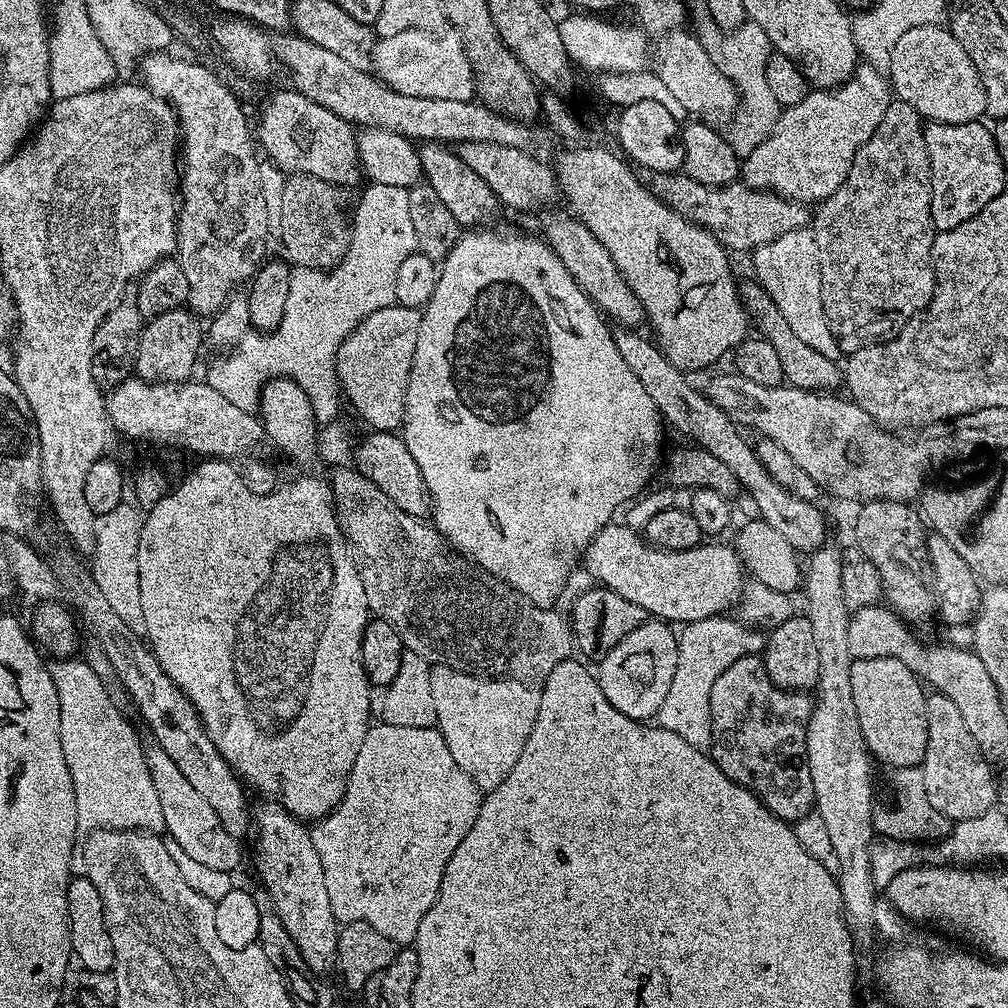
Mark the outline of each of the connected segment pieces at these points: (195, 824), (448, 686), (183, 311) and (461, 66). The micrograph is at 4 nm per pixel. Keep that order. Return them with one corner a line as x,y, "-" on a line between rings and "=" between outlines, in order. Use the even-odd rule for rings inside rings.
144,748
144,761
152,769
154,790
158,790
158,802
162,802
162,818
167,835
172,836
178,846
190,858
194,858
194,862
202,862
202,866
210,866
210,870
231,873
232,867
240,860
241,845
220,825
206,798
202,798
202,794
198,794
198,790
194,790
194,786
190,786
190,782
182,776
182,770
178,770
174,758
170,758
166,750
152,748
=
444,664
435,665
430,674
430,689
433,695
435,727
442,734
450,754
454,760
470,774
470,778
482,790
498,787
514,770
514,762
518,762
518,754
526,746
526,738
530,738
530,730
538,718
540,694
535,687
511,678
485,678
471,672
456,672
=
187,307
175,308
161,316
151,317
145,323
144,332
140,335
140,345
136,347
136,363
134,372
141,380
153,384
178,384
181,385
189,379
188,376
196,368
196,359
200,356
200,336
202,340
202,324
=
415,28
414,30
399,30
394,35
377,39
372,48
372,66
377,77
388,88
406,97
444,98
450,101
468,101
476,94
475,70
464,48
464,42
459,33
448,30
446,34
438,34
431,29

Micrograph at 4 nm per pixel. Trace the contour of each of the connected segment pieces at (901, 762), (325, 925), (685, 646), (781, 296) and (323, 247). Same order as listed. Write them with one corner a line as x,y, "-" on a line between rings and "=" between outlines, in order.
894,657
853,659
850,666
850,685
858,722
861,723
861,732
871,755
884,764
893,764
893,769
896,770
917,767
924,759
928,741
928,720
924,717
926,692
920,689
922,684
917,675
=
275,802
255,805
254,828
260,837
256,840
256,872
260,875
263,891
267,892
282,918
282,926
294,938
294,946
302,954
309,972
317,977
327,977
327,972
335,973
340,955
340,928
334,910
330,906
330,893
326,891
326,874
322,874
322,858
314,850
312,833
307,823
301,822
287,812
282,805
=
721,614
702,618
679,629
678,670
673,672
674,682
670,684
670,694
666,694
666,702
662,702
658,713
659,727
666,728
697,746
707,745
712,738
710,692
714,690
718,674
722,674
726,666
738,662
738,658
763,653
766,643
763,631
739,619
727,620
726,617
727,615
=
808,230
782,234
782,238
755,249
750,259
756,267
755,279
764,285
770,298
774,298
778,310
782,312
787,322
790,322
791,329
802,338
806,346
812,346
819,354
836,360
841,355
842,349
830,330
822,306
820,263
816,253
815,235
=
300,176
287,181
282,202
283,216
278,221
280,236
284,239
287,259
301,268
331,270
346,258
352,244
353,221
350,219
345,189
325,180

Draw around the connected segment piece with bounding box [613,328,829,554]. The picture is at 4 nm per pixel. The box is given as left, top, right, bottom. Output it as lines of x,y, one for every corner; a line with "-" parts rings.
618,328
613,331
615,345
622,356
630,372
642,383
646,394
650,395
656,409
665,421
668,420
684,436
689,436
689,441
695,442
699,447
704,448
718,462
726,462
730,470
736,475
737,483
758,502
760,519
769,523
774,530
782,534
787,542
800,554
811,554
817,548
821,548
829,539
828,520
815,507
813,501
803,500
790,490
778,486
774,478
762,466
762,462
756,456
756,449
751,443
744,441
745,433
737,427
734,421
726,416
714,403
708,400
705,393
691,384
689,377
680,369
676,368
664,356
664,351
649,340
640,335
639,331
633,329

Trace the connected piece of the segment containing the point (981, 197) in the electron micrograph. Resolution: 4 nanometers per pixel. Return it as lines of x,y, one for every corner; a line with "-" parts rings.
984,122
970,124
929,123
924,129
926,150
932,171
932,224
937,232
962,226
1006,187
1006,170
998,158
991,127

